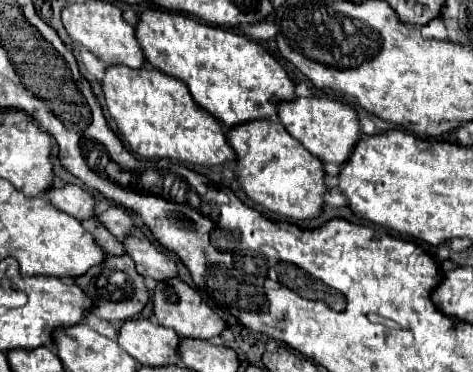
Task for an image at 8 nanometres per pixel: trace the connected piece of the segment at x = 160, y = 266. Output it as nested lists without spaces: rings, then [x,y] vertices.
[[[131,235],[131,239],[123,241],[129,257],[135,261],[139,275],[153,281],[167,281],[177,277],[177,265],[173,259],[165,255],[165,251],[157,251],[157,247],[149,239],[139,239]]]

